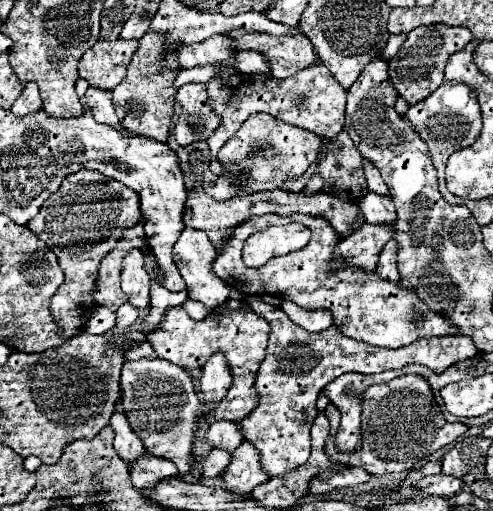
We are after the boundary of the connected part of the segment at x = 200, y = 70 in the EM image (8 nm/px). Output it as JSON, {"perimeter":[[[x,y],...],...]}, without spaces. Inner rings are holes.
{"perimeter":[[[194,67],[194,69],[184,69],[176,77],[176,85],[182,87],[186,83],[208,83],[212,77],[216,77],[216,71],[220,71],[220,67]]]}

